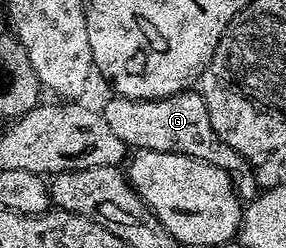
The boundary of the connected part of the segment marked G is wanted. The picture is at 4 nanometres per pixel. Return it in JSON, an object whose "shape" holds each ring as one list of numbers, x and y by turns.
{"shape":[[187,91,154,100,134,100,117,95,111,98,104,108,106,122,131,150,174,152,206,161,228,173,241,202,249,203,257,199,260,186,254,168,246,162,244,155,232,151,232,147,218,138,212,127,212,119,208,119,208,107,201,92]]}

